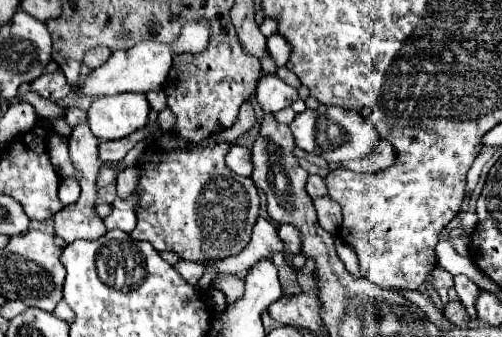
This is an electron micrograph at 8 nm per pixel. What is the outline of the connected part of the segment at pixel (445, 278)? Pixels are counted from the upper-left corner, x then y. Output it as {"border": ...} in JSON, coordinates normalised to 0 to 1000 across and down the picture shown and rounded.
{"border":[[[867,792],[867,804],[859,810],[859,840],[871,858],[871,869],[878,875],[878,893],[890,899],[890,864],[894,852],[902,852],[902,816],[894,804],[886,804],[882,792]]]}

